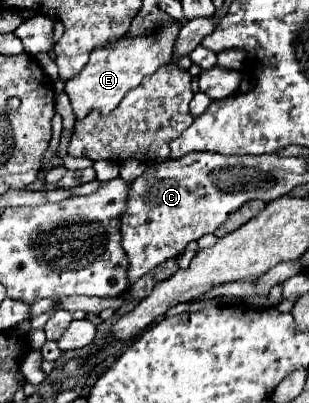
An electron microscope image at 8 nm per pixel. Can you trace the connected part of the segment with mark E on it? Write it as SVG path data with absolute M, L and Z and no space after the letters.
M169 26L169 30L161 30L157 38L119 38L117 44L93 50L85 68L71 80L65 82L65 92L71 100L73 112L77 120L83 120L89 112L99 112L101 116L111 114L125 98L125 94L137 88L143 76L153 74L159 66L169 62L169 54L173 52L173 38L177 38L177 26Z

